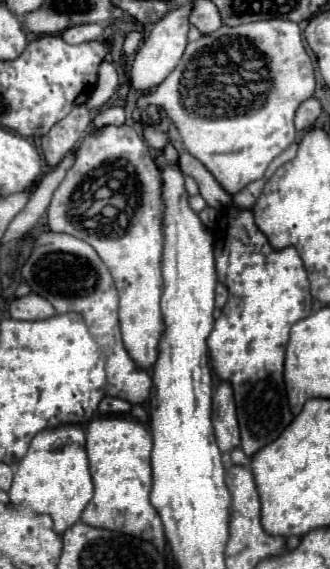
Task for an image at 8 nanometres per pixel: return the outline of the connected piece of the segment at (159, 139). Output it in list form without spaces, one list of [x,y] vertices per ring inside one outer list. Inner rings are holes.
[[[142,123],[142,135],[144,135],[144,141],[154,147],[156,151],[162,149],[166,143],[168,143],[168,135],[164,131],[156,131],[152,125],[148,123]]]

